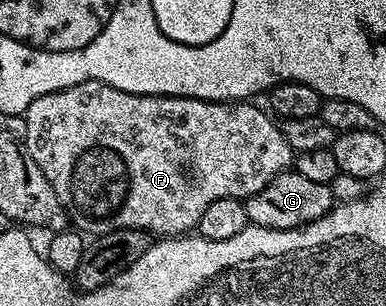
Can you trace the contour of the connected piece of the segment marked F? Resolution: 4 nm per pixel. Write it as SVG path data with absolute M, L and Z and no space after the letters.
M81 82L72 88L40 96L32 100L32 104L28 104L24 115L26 121L24 149L32 156L32 160L36 160L40 172L48 176L48 184L52 184L60 204L64 204L69 221L79 231L91 234L90 236L107 234L113 230L145 230L154 236L186 236L197 227L200 216L204 216L204 208L208 208L212 200L251 198L253 194L260 192L260 188L267 186L276 175L287 173L293 167L296 151L288 144L281 125L265 109L262 111L260 107L253 106L254 104L250 100L205 102L199 98L171 94L133 94L120 88L112 88L103 82Z

